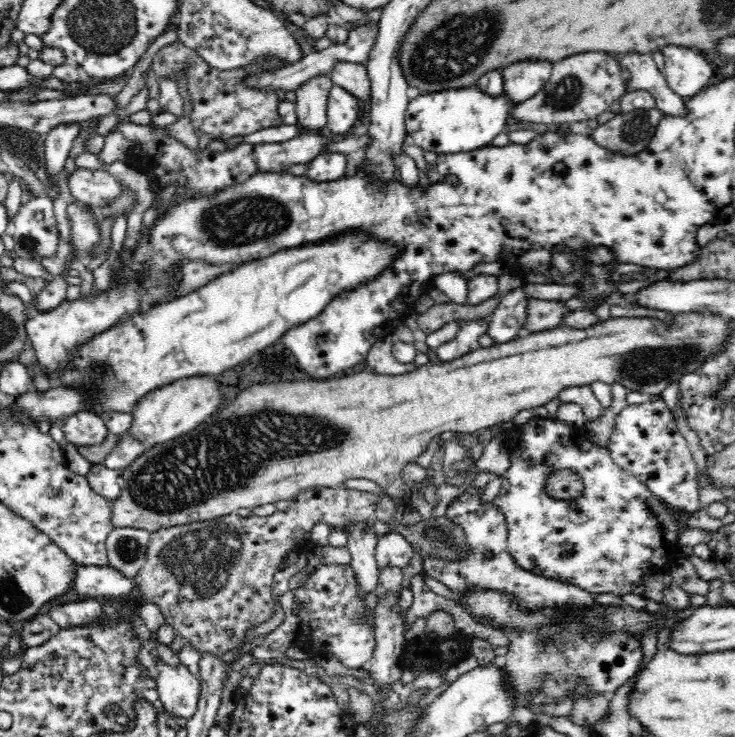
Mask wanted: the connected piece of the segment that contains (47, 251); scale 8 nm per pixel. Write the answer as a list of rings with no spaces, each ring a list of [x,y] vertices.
[[[50,196],[24,199],[13,216],[6,234],[14,239],[14,252],[19,258],[34,259],[56,256],[59,231]]]

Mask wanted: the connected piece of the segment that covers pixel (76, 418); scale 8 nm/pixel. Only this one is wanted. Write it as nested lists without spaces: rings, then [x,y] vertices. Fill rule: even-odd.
[[[90,411],[70,415],[60,424],[66,442],[74,446],[100,444],[109,434],[102,417]]]

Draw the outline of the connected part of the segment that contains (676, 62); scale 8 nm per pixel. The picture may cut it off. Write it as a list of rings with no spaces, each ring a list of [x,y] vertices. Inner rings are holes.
[[[666,45],[659,50],[664,55],[662,74],[669,87],[688,101],[707,87],[716,75],[715,68],[706,60],[705,54],[678,45]]]

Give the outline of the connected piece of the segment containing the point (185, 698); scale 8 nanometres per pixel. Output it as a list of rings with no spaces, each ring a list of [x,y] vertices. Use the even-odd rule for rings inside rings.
[[[157,649],[149,652],[158,674],[157,691],[164,709],[177,718],[190,719],[198,708],[201,679],[188,671],[186,665],[168,665],[158,656]]]

